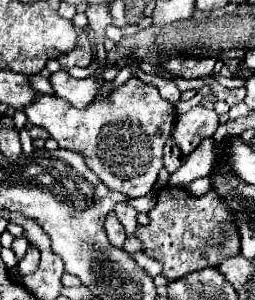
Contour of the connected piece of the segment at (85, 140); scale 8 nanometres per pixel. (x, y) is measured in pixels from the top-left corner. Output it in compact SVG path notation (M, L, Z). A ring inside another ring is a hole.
M130 78L114 88L104 100L94 100L88 108L74 108L58 96L40 94L22 110L30 124L48 130L60 148L78 152L86 158L86 166L106 182L110 190L118 190L130 198L146 196L162 168L162 148L170 138L176 110L158 90L140 78Z

